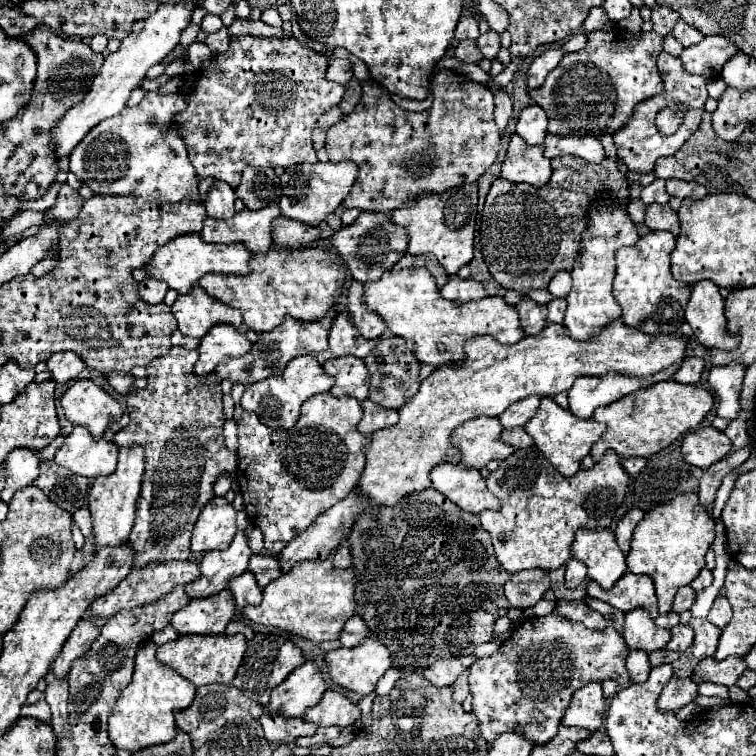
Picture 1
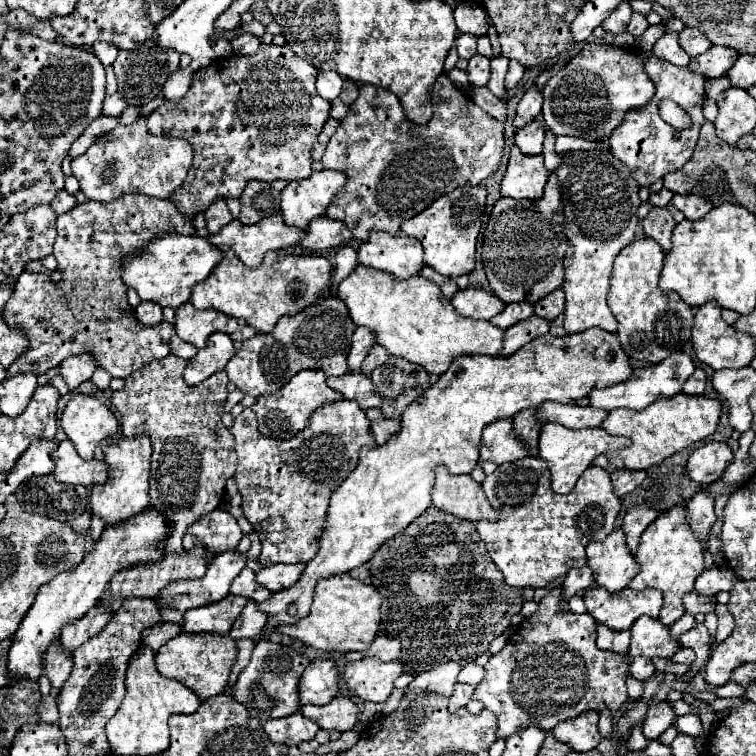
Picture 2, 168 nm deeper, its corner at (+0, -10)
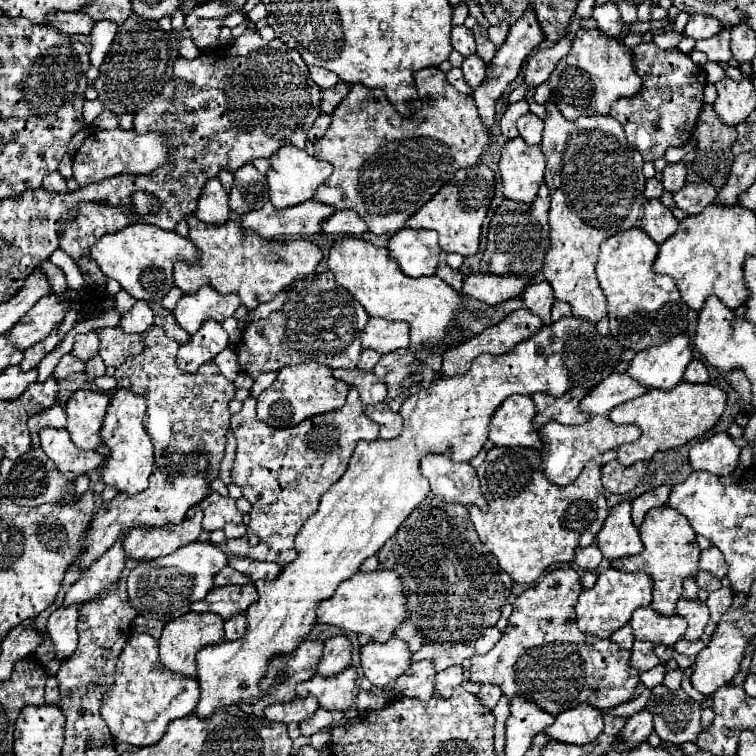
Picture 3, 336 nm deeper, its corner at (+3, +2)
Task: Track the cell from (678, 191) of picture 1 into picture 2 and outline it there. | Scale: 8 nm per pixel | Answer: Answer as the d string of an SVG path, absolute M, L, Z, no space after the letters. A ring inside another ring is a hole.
M675 194L671 202L673 202L673 206L675 206L677 210L681 210L681 212L685 214L685 218L689 218L689 220L699 220L699 218L703 218L703 216L713 208L705 198L695 196L695 194L687 194L687 196Z

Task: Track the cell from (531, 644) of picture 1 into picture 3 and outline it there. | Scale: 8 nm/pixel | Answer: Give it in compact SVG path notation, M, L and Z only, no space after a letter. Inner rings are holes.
M558 568L554 572L548 572L544 578L538 580L534 588L528 588L522 592L516 602L512 604L514 610L508 618L508 626L502 632L500 642L488 652L488 654L474 654L470 658L470 680L472 682L492 682L502 688L504 696L514 698L522 696L540 708L546 708L552 716L578 706L580 702L586 702L594 706L596 710L608 710L612 706L618 706L626 702L636 686L638 686L638 670L630 666L630 652L622 650L612 640L602 640L598 636L582 634L576 628L576 612L574 606L578 602L578 596L584 588L580 586L580 574L570 568Z

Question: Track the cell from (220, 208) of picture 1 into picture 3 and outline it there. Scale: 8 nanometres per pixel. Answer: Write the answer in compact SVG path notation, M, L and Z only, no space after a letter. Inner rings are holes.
M218 178L204 184L194 216L206 224L222 224L230 220L232 214L228 208L228 192L222 188Z

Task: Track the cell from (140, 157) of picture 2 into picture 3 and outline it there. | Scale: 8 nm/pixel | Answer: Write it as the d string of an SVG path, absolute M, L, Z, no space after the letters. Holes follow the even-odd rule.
M100 130L90 134L74 156L74 178L80 186L88 186L118 174L150 174L168 160L168 138L158 132L138 136L134 130Z

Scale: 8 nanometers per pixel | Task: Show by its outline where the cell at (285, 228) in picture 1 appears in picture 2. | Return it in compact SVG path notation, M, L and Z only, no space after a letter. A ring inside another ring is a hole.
M321 216L305 228L305 236L301 238L299 248L309 250L309 252L321 252L321 250L329 250L329 248L347 244L351 238L353 236L345 228L345 224L341 224L339 220Z

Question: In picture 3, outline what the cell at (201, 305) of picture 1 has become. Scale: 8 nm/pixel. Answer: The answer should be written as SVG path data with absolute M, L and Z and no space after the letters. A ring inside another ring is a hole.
M202 286L196 294L184 294L176 308L172 310L176 316L176 322L188 332L196 334L202 322L216 320L222 322L234 314L234 310L240 306L238 296L222 296L210 286Z

